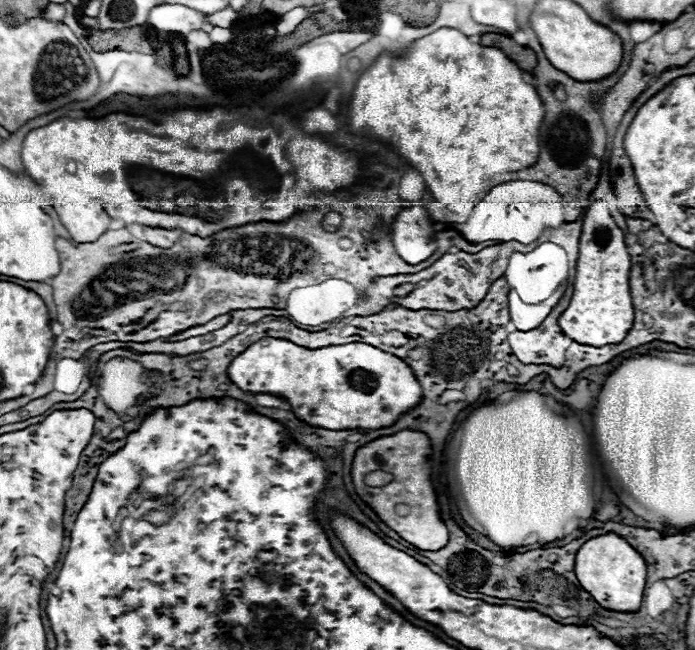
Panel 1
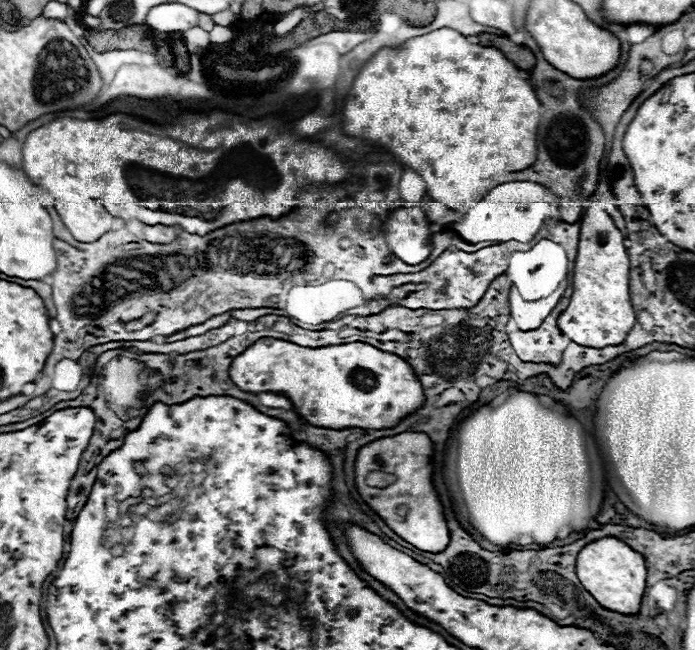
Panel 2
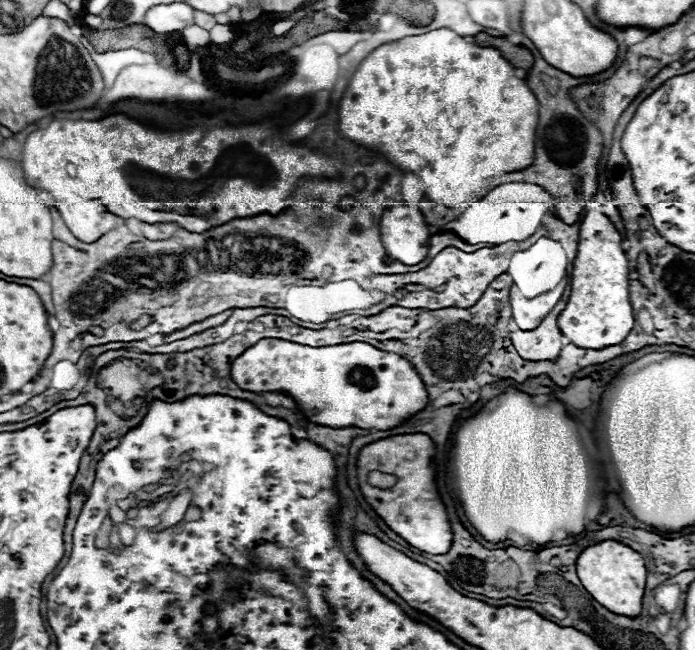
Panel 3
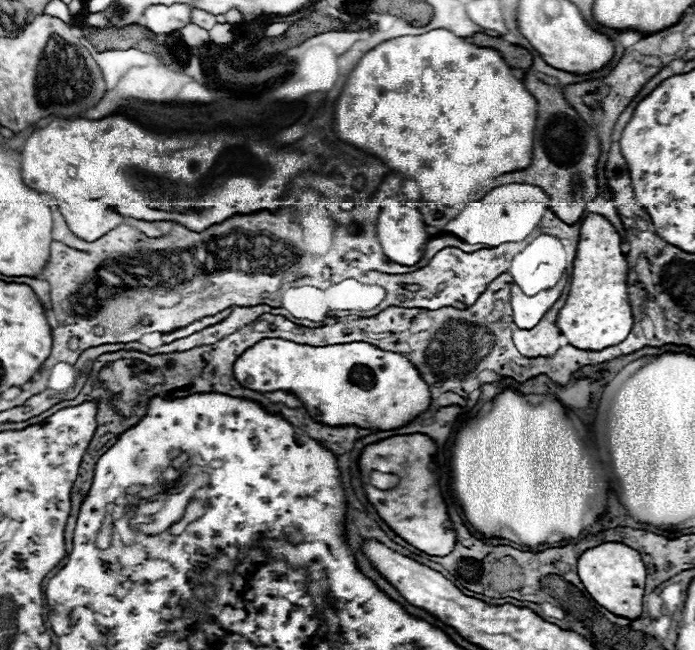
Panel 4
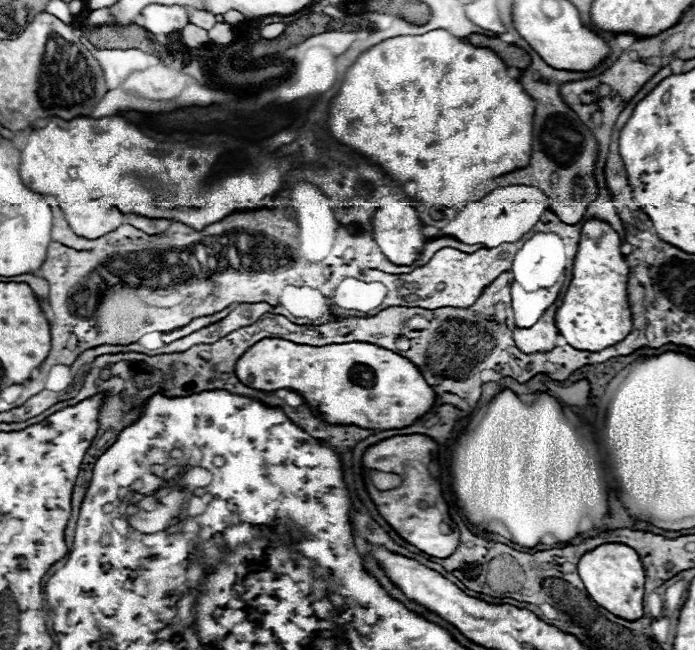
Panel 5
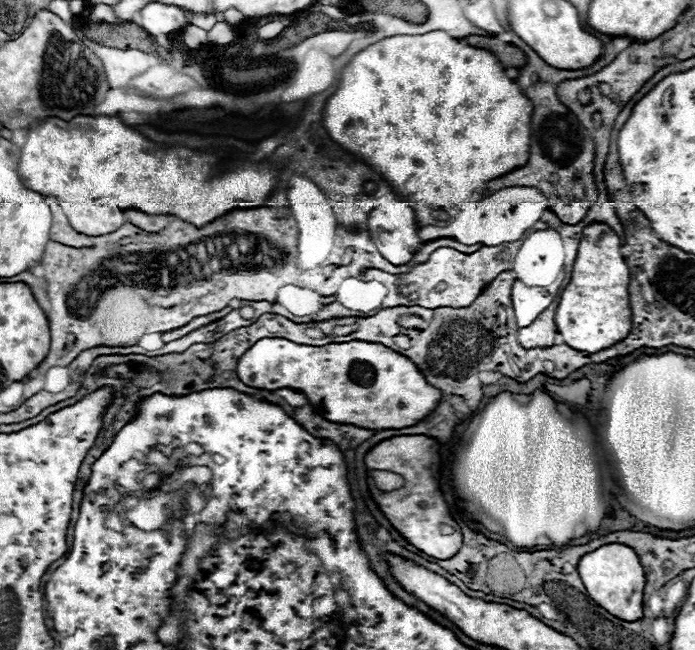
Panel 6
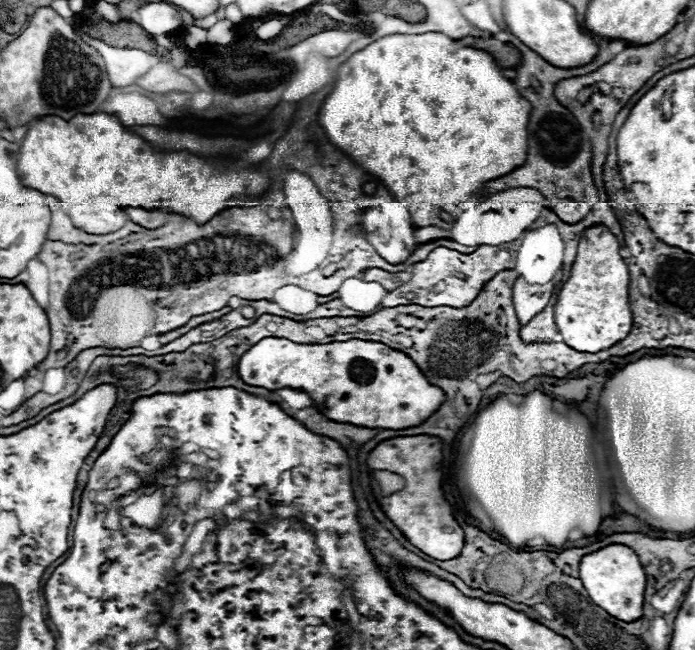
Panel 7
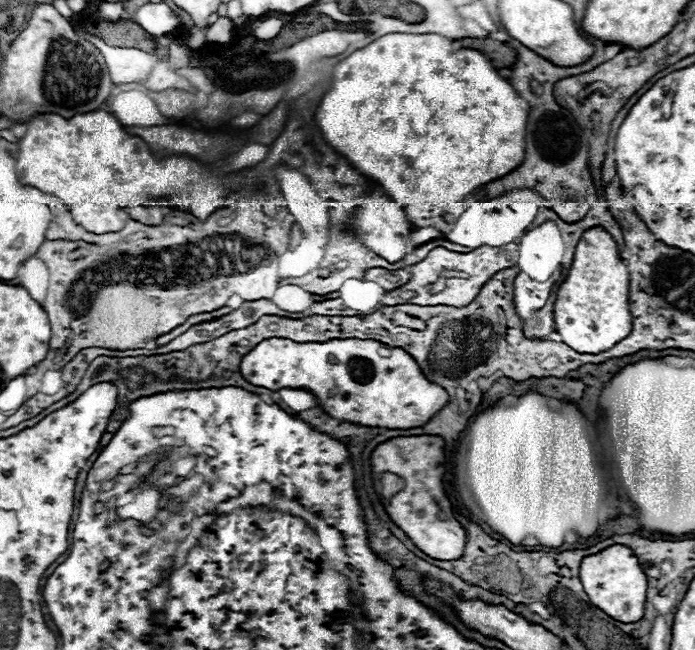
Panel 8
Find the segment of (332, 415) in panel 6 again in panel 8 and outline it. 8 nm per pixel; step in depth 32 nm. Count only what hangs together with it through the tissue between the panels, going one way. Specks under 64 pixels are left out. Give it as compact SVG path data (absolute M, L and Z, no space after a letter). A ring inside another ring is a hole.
M268 338L242 358L240 374L252 386L268 390L308 390L318 398L320 408L328 416L342 422L390 430L426 424L430 416L434 416L448 402L448 394L438 384L426 380L420 366L412 360L412 356L408 356L408 352L402 348L390 348L390 356L382 356L382 346L382 342L358 338L330 342L292 342L288 338ZM364 382L388 382L388 386L364 386Z

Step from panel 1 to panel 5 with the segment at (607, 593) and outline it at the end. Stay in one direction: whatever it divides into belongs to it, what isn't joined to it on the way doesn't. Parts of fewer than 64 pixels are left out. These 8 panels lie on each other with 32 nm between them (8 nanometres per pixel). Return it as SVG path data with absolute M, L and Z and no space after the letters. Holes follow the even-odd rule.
M608 542L594 550L588 550L578 560L578 576L584 582L590 598L596 600L596 604L600 604L602 608L608 608L608 612L612 612L614 616L638 620L644 614L642 596L644 596L646 570L634 548L628 548L626 544Z

